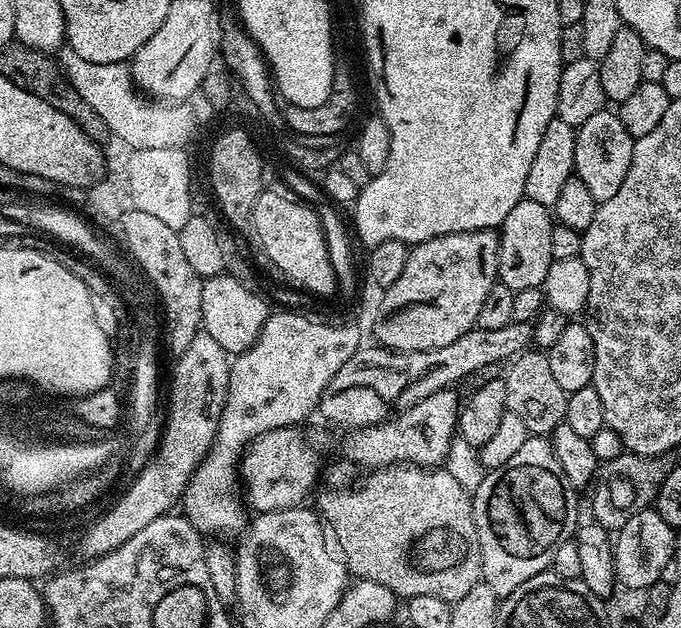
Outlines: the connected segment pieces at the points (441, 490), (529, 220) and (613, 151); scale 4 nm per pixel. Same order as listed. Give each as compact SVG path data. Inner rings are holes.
M397 462L395 464L389 464L386 468L369 471L367 475L368 477L365 475L359 481L358 486L340 491L324 490L320 496L318 515L321 521L330 529L330 536L334 544L334 539L336 539L337 545L335 544L335 547L338 549L339 555L344 561L344 567L348 569L349 573L356 580L379 582L381 586L386 586L400 598L433 596L434 598L442 598L449 602L455 602L463 598L466 594L470 594L472 587L475 584L481 583L482 580L480 574L480 543L478 542L478 534L474 526L474 518L472 517L472 497L470 492L460 486L457 479L449 474L444 466L423 468L420 464L402 464Z
M522 199L510 214L506 214L500 223L498 235L498 270L499 283L505 284L511 292L543 288L546 270L550 270L553 258L550 254L550 234L554 223L553 213L538 202Z
M602 110L586 122L582 122L576 129L576 141L574 142L574 166L575 176L586 185L586 190L594 194L597 202L614 198L618 189L626 179L626 170L630 170L630 158L634 138L622 126L619 115L615 111Z

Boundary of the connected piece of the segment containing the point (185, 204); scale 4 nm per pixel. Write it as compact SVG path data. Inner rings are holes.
M184 148L170 150L135 150L128 160L128 192L132 195L131 207L146 210L146 214L155 214L166 226L179 229L194 215L192 208L192 164L188 161Z

